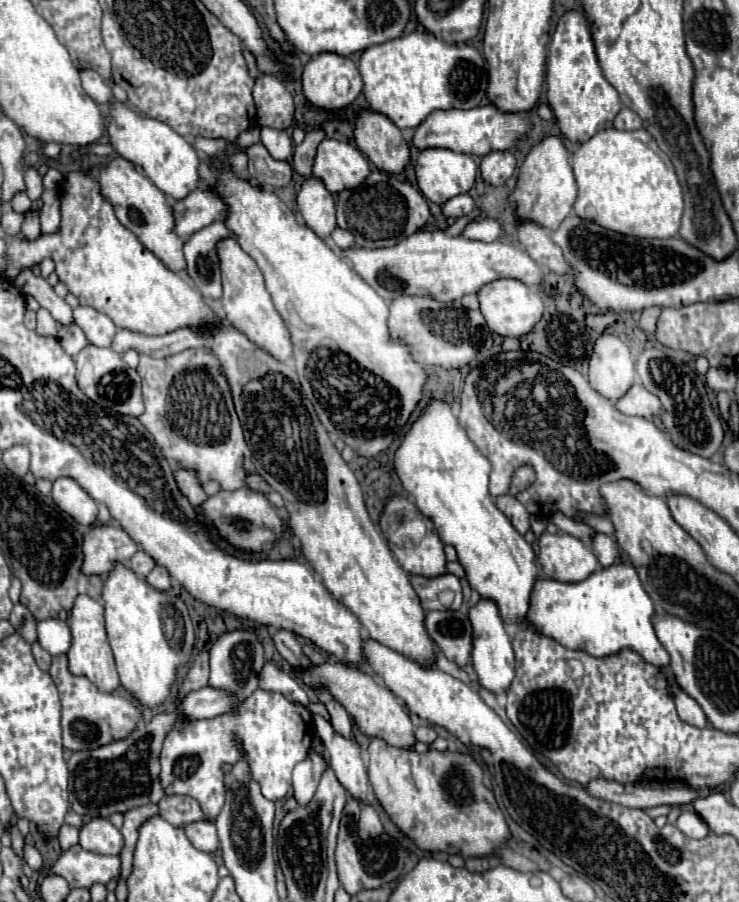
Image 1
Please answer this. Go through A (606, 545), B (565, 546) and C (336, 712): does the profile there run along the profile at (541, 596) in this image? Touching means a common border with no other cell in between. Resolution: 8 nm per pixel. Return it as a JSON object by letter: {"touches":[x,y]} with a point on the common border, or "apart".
{"A":{"touches":[613,564]},"B":{"touches":[569,582]},"C":"apart"}

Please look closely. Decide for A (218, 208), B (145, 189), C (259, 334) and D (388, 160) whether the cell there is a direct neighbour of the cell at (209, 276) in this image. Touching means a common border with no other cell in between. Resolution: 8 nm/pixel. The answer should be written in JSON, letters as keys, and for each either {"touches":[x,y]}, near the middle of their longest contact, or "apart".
{"A":{"touches":[202,228]},"B":{"touches":[183,255]},"C":{"touches":[219,265]},"D":"apart"}

